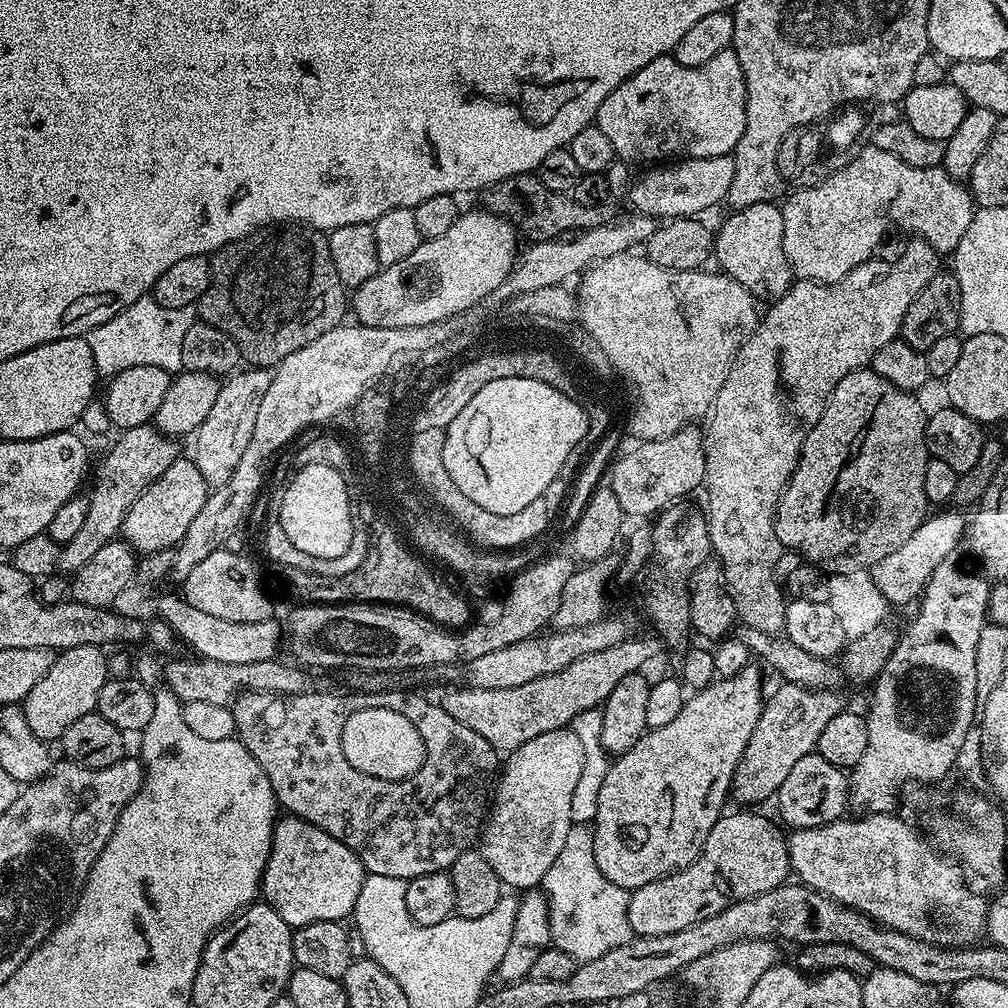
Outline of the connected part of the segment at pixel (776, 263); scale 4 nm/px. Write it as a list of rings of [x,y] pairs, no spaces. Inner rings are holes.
[[[769,202],[735,209],[731,215],[714,236],[714,260],[720,263],[719,271],[746,286],[748,293],[757,298],[779,298],[787,294],[794,277],[782,246],[783,211]]]

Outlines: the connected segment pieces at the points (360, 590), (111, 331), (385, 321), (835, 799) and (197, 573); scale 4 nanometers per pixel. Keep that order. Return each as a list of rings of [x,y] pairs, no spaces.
[[[395,527],[376,528],[374,532],[376,533],[375,547],[372,548],[372,554],[360,571],[354,572],[342,580],[336,580],[332,577],[307,572],[301,568],[285,567],[283,569],[285,586],[300,599],[300,602],[308,604],[367,602],[399,606],[409,608],[411,612],[422,614],[436,624],[442,624],[453,630],[463,629],[473,619],[474,608],[471,608],[454,589],[447,588],[419,560],[421,557],[403,539],[400,541],[396,537],[398,532]]]
[[[151,295],[135,300],[114,318],[94,326],[86,333],[90,354],[94,354],[97,369],[111,378],[130,366],[162,366],[162,370],[173,374],[182,369],[182,341],[186,330],[197,323],[198,312],[193,306],[162,306]]]
[[[461,211],[446,234],[421,240],[412,254],[393,265],[381,267],[374,278],[362,282],[350,300],[351,311],[356,311],[355,319],[366,326],[383,328],[438,326],[452,316],[485,303],[516,263],[518,232],[503,216],[479,211]]]
[[[819,754],[803,756],[790,769],[790,774],[776,791],[774,800],[780,803],[779,819],[789,829],[826,826],[845,815],[844,807],[847,809],[850,804],[850,780],[845,769],[826,762],[826,758]]]
[[[226,551],[210,554],[210,558],[198,562],[194,570],[182,582],[182,595],[186,603],[195,606],[198,610],[210,614],[213,618],[226,618],[226,622],[262,622],[273,619],[272,600],[264,593],[260,580],[256,577],[256,568],[247,560],[247,555],[228,553]]]

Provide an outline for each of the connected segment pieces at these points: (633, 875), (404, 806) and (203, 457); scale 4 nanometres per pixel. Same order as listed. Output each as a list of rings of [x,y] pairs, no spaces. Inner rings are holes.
[[[750,662],[738,674],[717,679],[705,688],[693,691],[685,699],[678,718],[667,726],[645,732],[630,750],[609,763],[598,795],[593,848],[598,870],[602,870],[610,882],[629,890],[641,888],[646,882],[661,880],[696,861],[714,822],[718,822],[725,811],[724,799],[729,799],[734,770],[754,734],[765,699],[764,680],[755,663]]]
[[[319,690],[303,692],[297,696],[281,696],[274,692],[244,692],[238,699],[232,701],[230,707],[236,723],[236,736],[246,746],[246,750],[250,750],[250,754],[254,754],[254,758],[258,762],[258,766],[262,766],[266,778],[270,778],[270,786],[276,795],[277,805],[285,813],[302,818],[306,822],[326,830],[326,834],[338,838],[338,842],[342,842],[347,848],[354,850],[354,854],[362,862],[367,875],[386,874],[386,878],[402,878],[409,881],[418,878],[422,874],[434,874],[435,872],[451,869],[452,864],[458,858],[458,854],[469,851],[477,843],[482,825],[486,819],[486,809],[490,804],[490,789],[493,787],[494,777],[498,772],[498,760],[496,764],[498,752],[495,748],[492,748],[490,742],[482,738],[482,735],[476,734],[474,730],[470,730],[469,727],[456,722],[439,703],[430,704],[426,699],[415,696],[412,692],[408,692],[403,696],[402,693],[396,691],[381,690],[371,694],[348,694],[352,696],[339,696],[336,692],[319,692]],[[378,704],[392,706],[394,710],[398,710],[398,714],[406,714],[410,720],[414,720],[416,722],[416,734],[422,742],[422,760],[420,760],[418,768],[410,774],[400,776],[400,778],[374,778],[374,776],[362,774],[356,768],[352,768],[348,758],[346,758],[346,750],[344,750],[344,714],[352,714],[356,708],[378,706]]]
[[[248,366],[235,374],[229,375],[221,383],[218,398],[210,414],[206,414],[206,422],[194,433],[196,453],[194,459],[198,470],[202,470],[202,478],[206,478],[209,489],[220,488],[234,474],[234,466],[242,458],[246,446],[250,442],[250,434],[254,434],[254,422],[258,418],[258,406],[262,406],[262,394],[270,390],[272,372],[264,366]]]

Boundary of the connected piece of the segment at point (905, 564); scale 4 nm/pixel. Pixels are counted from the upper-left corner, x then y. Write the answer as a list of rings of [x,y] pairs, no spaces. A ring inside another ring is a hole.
[[[940,510],[935,514],[929,515],[922,522],[922,526],[918,526],[918,530],[914,530],[914,534],[910,534],[910,538],[906,538],[906,542],[902,542],[902,546],[898,546],[898,550],[894,550],[894,554],[886,554],[886,558],[882,558],[877,564],[873,564],[870,569],[870,575],[875,586],[882,592],[888,600],[889,605],[908,604],[919,601],[924,595],[924,586],[929,578],[934,574],[934,570],[943,562],[953,555],[952,551],[956,546],[961,544],[966,530],[966,516],[964,520],[963,511],[951,510],[952,512],[944,512],[948,510]]]

